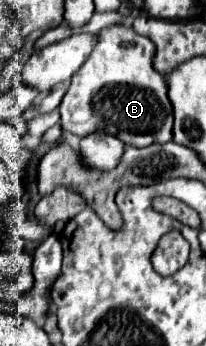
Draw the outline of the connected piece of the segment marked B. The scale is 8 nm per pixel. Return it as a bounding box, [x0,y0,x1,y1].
[58,24,172,148]

